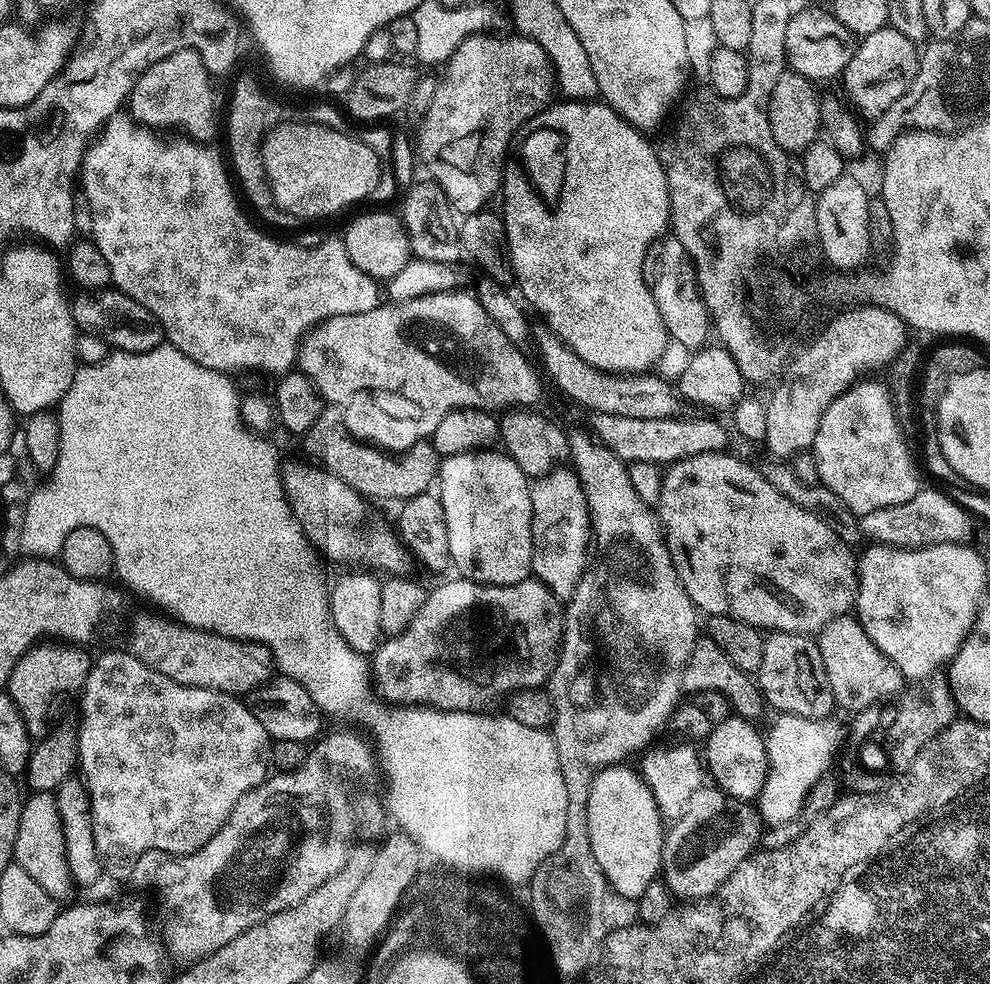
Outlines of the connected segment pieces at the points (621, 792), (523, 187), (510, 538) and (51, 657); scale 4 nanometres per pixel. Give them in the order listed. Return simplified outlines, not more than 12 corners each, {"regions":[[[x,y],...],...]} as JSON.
{"regions":[[[612,764],[586,795],[609,889],[639,901],[661,875],[666,824],[637,769]],[[609,104],[520,127],[514,284],[601,372],[661,320],[656,148]],[[503,451],[439,461],[446,552],[477,585],[527,579],[530,477]],[[68,642],[19,653],[6,691],[29,733],[51,700],[83,689],[93,657]]]}

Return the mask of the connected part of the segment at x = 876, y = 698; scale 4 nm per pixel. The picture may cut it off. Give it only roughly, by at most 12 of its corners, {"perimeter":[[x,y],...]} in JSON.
{"perimeter":[[855,615],[818,634],[835,703],[858,713],[901,691]]}

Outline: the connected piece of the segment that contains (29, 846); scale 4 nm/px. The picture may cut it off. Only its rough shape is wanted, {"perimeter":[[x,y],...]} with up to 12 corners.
{"perimeter":[[51,791],[20,806],[14,853],[50,898],[71,898],[66,838]]}

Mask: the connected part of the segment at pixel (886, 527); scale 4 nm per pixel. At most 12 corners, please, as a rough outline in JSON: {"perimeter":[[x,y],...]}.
{"perimeter":[[925,487],[859,517],[869,541],[929,548],[971,541],[974,516]]}

